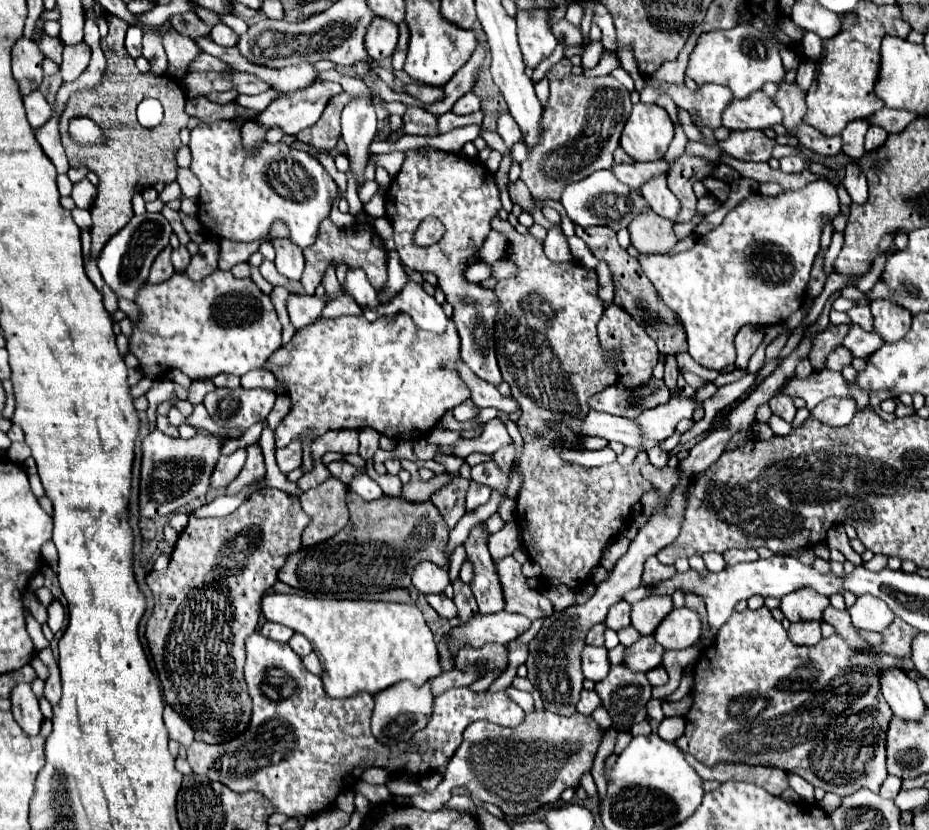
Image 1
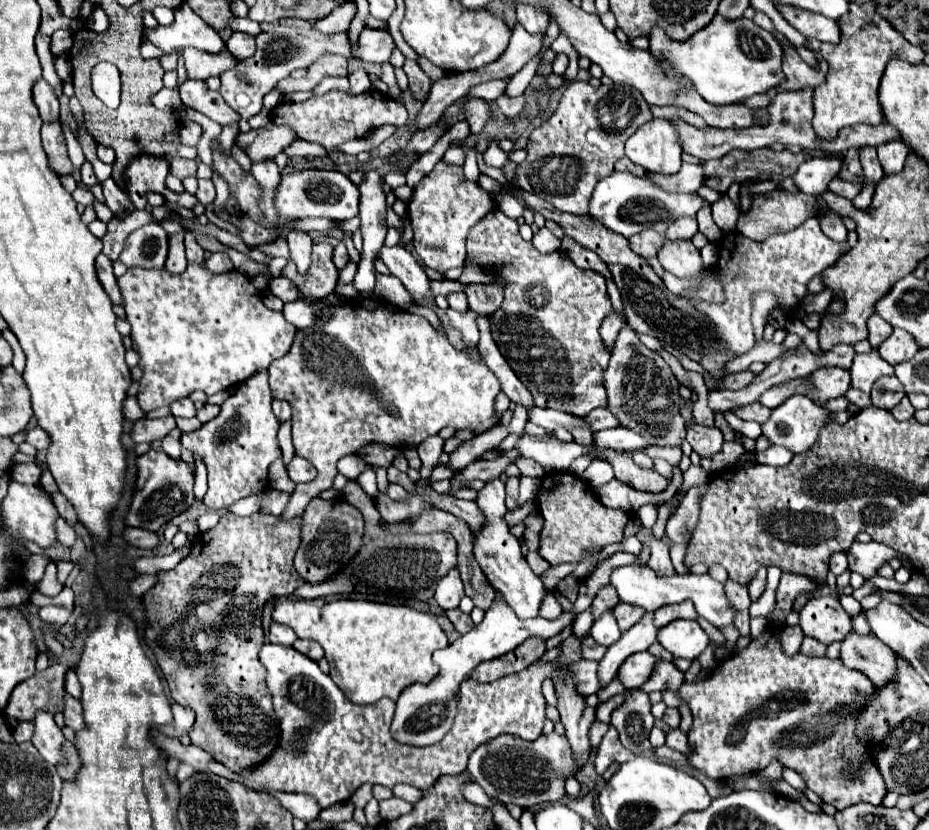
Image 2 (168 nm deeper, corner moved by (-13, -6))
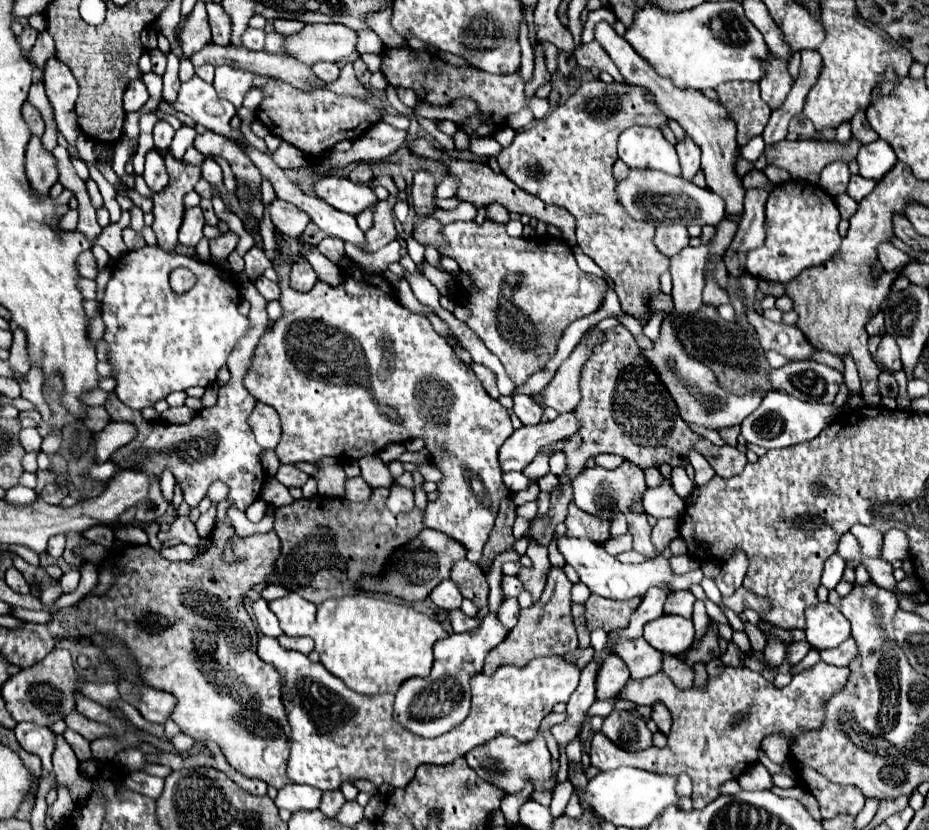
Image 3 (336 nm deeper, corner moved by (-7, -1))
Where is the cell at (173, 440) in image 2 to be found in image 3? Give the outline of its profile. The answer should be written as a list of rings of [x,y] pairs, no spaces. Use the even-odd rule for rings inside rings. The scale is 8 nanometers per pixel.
[[[165,468],[165,472],[161,474],[161,490],[163,490],[163,496],[171,502],[173,498],[173,486],[175,486],[175,478],[173,474],[169,472],[169,468]]]

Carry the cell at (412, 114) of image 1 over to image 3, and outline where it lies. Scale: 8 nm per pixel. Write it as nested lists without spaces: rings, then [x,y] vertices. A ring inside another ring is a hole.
[[[363,30],[363,32],[357,32],[359,34],[359,54],[365,54],[365,52],[371,52],[371,54],[381,54],[383,52],[383,42],[381,38],[375,34],[375,32],[369,32],[369,30]]]

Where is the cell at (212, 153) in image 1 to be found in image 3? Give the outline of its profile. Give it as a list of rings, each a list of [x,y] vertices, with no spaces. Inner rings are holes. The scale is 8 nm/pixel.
[[[325,176],[313,184],[313,190],[317,198],[353,216],[377,204],[377,196],[367,184],[351,182],[347,176]]]

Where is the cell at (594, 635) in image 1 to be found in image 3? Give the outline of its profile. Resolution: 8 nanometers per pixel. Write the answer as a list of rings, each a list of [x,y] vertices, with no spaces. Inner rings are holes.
[[[587,646],[587,648],[577,648],[577,650],[569,652],[569,654],[565,654],[565,658],[567,658],[567,660],[573,660],[579,668],[583,668],[587,662],[593,660],[593,654],[595,654],[593,646]]]

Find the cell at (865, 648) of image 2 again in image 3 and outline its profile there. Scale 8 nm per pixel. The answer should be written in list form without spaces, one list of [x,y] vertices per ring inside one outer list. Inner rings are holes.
[[[853,638],[845,640],[841,646],[833,648],[833,650],[823,650],[821,652],[821,660],[833,666],[847,666],[857,658],[857,644]]]

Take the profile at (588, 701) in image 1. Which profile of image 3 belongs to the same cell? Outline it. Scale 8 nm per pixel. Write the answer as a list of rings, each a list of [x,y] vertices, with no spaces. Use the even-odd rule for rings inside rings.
[[[645,638],[621,640],[613,646],[613,654],[621,656],[625,664],[629,664],[633,680],[641,680],[661,672],[661,652],[649,646]]]

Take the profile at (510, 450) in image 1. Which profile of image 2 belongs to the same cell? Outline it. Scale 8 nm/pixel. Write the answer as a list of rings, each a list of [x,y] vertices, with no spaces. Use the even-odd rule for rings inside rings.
[[[509,477],[505,485],[507,485],[507,509],[515,511],[517,509],[517,499],[519,499],[519,479]]]

